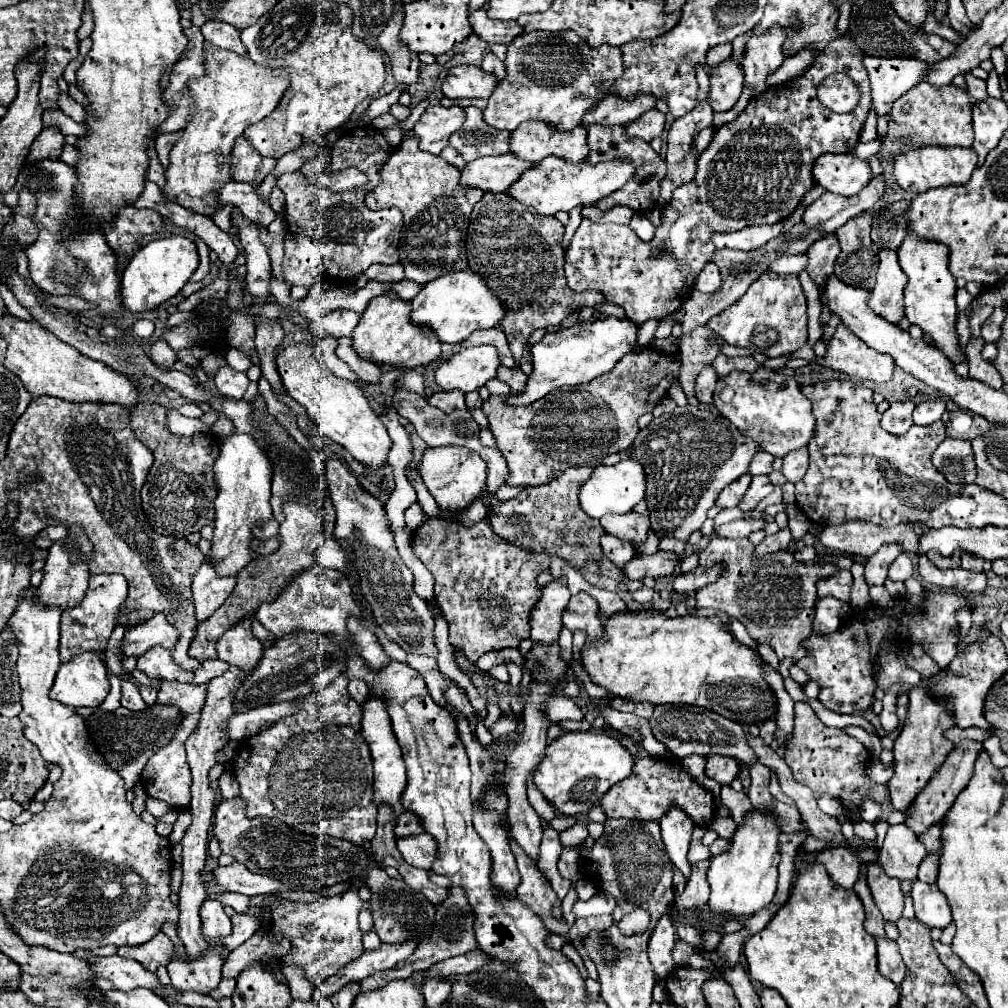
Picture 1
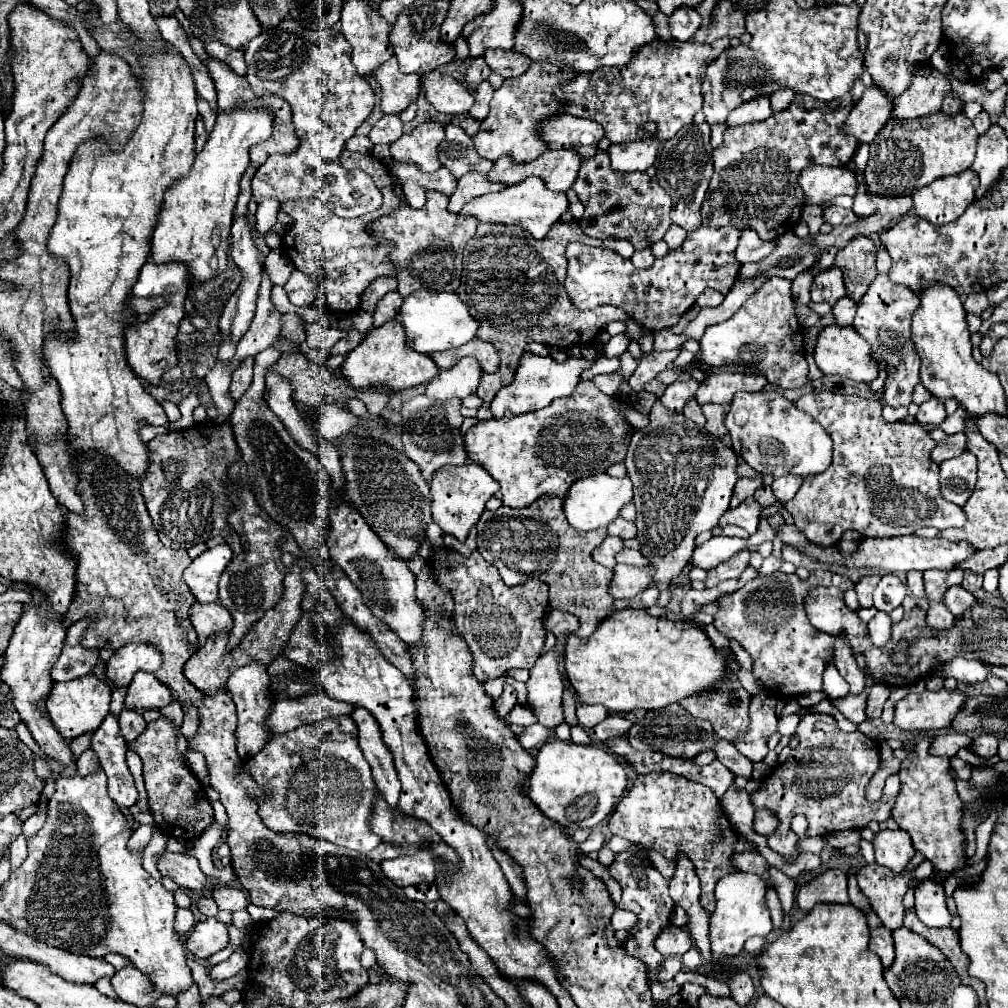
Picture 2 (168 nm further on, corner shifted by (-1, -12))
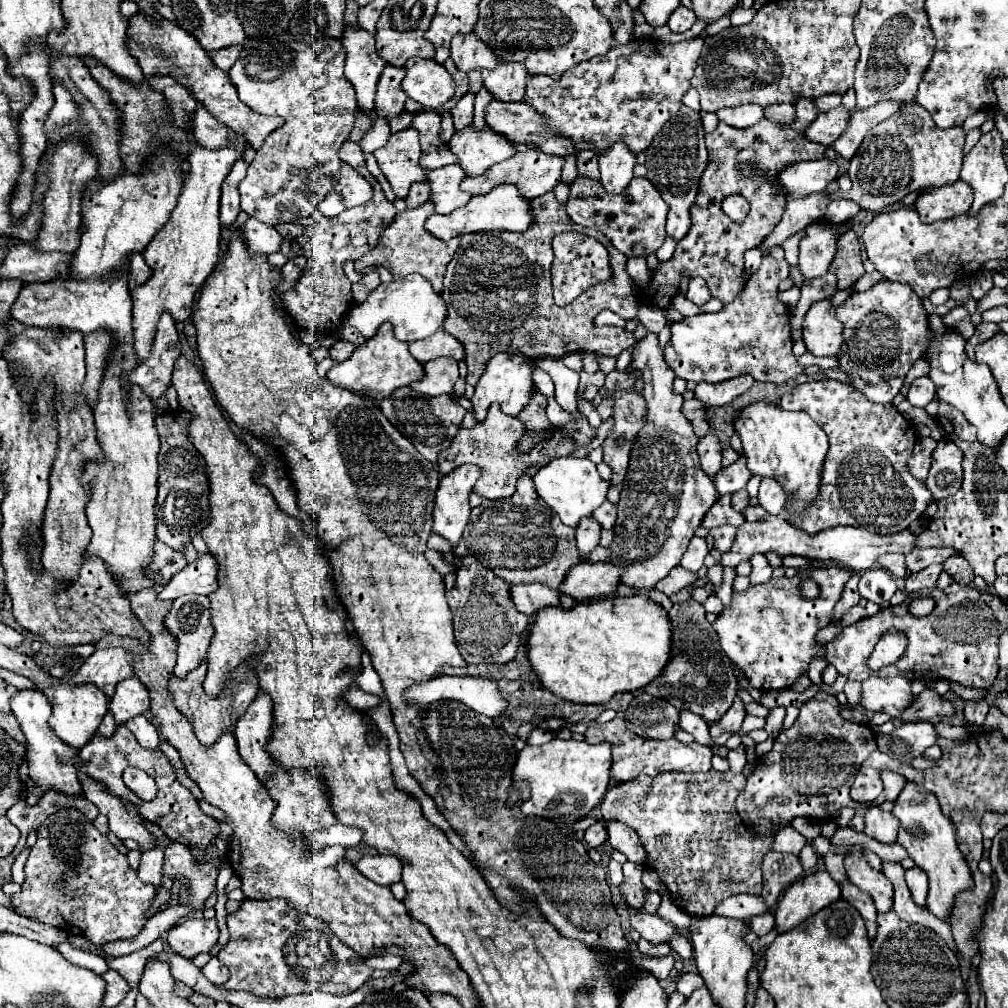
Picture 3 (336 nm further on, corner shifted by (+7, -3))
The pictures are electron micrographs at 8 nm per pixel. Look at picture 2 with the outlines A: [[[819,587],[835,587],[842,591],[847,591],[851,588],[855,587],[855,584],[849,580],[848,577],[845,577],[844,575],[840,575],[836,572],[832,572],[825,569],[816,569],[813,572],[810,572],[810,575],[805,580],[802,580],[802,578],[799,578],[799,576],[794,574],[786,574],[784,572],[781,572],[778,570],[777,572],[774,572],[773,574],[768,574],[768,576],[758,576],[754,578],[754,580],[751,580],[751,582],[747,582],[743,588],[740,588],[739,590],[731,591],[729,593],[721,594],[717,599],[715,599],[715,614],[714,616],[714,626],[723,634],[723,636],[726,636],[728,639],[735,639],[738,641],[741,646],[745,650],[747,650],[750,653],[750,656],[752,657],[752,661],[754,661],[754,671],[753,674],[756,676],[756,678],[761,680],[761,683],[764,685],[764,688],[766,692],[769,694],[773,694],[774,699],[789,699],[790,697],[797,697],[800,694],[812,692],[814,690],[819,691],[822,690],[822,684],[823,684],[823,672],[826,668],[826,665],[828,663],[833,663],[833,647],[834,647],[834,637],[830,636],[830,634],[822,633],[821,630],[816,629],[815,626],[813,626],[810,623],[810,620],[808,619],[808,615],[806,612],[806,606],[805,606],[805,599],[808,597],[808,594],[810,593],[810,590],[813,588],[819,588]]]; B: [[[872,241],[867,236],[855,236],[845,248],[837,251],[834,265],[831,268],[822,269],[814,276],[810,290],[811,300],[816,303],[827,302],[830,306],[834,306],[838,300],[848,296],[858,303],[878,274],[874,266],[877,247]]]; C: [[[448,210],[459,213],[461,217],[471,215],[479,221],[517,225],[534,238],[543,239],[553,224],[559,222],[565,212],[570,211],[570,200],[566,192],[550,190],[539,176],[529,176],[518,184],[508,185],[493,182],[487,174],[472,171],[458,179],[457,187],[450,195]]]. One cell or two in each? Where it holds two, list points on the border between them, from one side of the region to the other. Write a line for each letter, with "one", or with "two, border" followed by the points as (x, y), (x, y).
A: one
B: two, border (834, 265), (841, 271), (847, 295)
C: two, border (509, 185), (500, 191), (477, 195), (468, 201), (459, 213)

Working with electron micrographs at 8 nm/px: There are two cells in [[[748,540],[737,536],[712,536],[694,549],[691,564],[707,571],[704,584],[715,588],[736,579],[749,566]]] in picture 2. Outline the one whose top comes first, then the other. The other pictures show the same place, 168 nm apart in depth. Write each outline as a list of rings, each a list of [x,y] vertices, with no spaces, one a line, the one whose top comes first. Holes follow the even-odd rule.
[[[712,536],[707,542],[694,549],[691,564],[704,570],[711,570],[742,553],[748,548],[748,540],[737,536]]]
[[[746,549],[742,553],[735,554],[733,558],[726,560],[726,562],[721,562],[716,568],[707,570],[704,584],[707,588],[715,588],[723,582],[738,578],[744,573],[744,569],[749,566],[750,557],[750,551]]]

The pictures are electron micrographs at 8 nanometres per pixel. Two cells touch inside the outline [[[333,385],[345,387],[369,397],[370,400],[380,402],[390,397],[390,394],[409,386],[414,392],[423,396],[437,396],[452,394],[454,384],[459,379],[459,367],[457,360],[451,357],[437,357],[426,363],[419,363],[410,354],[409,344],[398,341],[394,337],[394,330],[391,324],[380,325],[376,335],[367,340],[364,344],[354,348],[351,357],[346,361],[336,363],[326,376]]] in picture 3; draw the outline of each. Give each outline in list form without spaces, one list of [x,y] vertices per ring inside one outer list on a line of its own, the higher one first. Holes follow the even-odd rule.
[[[391,324],[380,325],[376,335],[367,340],[364,344],[354,348],[351,357],[346,361],[336,363],[330,369],[326,376],[333,385],[345,387],[369,397],[370,400],[380,402],[390,397],[390,394],[401,389],[401,387],[410,386],[414,381],[419,381],[424,377],[423,363],[414,360],[410,354],[409,344],[398,341],[394,337],[394,330]]]
[[[437,357],[423,363],[424,377],[410,384],[410,388],[423,396],[452,394],[454,384],[459,379],[457,360],[451,357]]]

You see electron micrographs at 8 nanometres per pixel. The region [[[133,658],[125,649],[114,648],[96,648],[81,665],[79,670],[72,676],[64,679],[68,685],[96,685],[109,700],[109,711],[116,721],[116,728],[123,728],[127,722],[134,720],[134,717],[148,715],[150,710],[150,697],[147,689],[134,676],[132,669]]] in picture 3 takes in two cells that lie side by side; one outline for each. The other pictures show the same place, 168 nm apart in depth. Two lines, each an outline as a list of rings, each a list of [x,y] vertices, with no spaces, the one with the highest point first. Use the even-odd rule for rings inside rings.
[[[96,648],[72,676],[64,679],[68,685],[96,685],[108,700],[114,696],[116,686],[134,676],[133,658],[125,649]]]
[[[136,676],[125,679],[118,686],[109,700],[110,713],[116,721],[116,728],[123,728],[134,717],[148,715],[150,697],[147,689]]]

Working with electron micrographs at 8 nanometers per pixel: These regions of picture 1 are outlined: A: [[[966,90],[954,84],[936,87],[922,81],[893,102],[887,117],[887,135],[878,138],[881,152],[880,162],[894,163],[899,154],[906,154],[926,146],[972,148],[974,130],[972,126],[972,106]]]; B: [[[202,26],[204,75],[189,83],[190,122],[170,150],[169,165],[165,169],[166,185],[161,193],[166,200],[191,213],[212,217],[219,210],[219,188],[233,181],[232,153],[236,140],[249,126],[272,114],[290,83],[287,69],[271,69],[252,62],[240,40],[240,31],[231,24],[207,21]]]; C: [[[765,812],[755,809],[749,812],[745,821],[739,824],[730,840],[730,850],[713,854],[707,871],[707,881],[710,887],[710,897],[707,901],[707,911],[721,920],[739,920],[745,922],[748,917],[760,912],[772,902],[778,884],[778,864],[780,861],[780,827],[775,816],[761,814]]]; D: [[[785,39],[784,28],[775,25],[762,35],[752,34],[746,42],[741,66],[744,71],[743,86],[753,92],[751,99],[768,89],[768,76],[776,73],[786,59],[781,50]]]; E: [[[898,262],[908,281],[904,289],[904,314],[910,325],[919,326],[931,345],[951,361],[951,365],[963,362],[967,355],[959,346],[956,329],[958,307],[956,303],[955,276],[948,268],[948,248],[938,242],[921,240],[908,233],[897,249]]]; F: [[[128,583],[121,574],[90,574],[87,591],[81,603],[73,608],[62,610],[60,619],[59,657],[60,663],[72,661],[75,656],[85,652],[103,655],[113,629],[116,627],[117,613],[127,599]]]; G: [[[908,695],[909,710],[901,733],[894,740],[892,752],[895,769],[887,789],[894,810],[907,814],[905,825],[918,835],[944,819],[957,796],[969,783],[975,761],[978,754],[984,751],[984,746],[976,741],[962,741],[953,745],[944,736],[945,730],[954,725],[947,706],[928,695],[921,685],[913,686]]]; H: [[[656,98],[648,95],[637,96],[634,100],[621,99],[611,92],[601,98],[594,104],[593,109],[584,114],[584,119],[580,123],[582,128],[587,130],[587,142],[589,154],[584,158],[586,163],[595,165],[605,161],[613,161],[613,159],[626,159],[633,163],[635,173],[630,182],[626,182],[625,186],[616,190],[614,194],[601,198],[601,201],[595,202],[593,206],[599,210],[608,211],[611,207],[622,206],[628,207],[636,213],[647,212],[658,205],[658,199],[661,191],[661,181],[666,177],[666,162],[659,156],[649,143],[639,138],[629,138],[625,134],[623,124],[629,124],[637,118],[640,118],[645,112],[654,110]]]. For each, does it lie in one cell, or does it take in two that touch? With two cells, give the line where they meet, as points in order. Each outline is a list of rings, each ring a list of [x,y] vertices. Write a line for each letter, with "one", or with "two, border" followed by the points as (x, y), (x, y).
A: one
B: two, border (205, 42), (213, 43), (222, 49), (246, 55)
C: one
D: one
E: one
F: one
G: two, border (954, 745), (941, 765), (910, 803), (906, 811), (907, 813)
H: two, border (622, 125), (593, 123), (586, 129)

